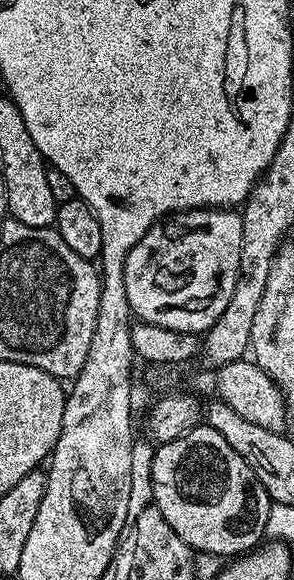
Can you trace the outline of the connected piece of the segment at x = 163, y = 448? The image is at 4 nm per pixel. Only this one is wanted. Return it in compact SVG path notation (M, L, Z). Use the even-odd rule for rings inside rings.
M200 424L192 431L180 435L180 439L172 439L172 443L158 445L152 459L152 491L156 507L160 507L160 515L184 539L191 549L202 553L215 553L223 559L233 559L243 553L249 553L266 537L268 511L272 504L268 491L252 475L252 467L228 447L224 435L208 424Z

